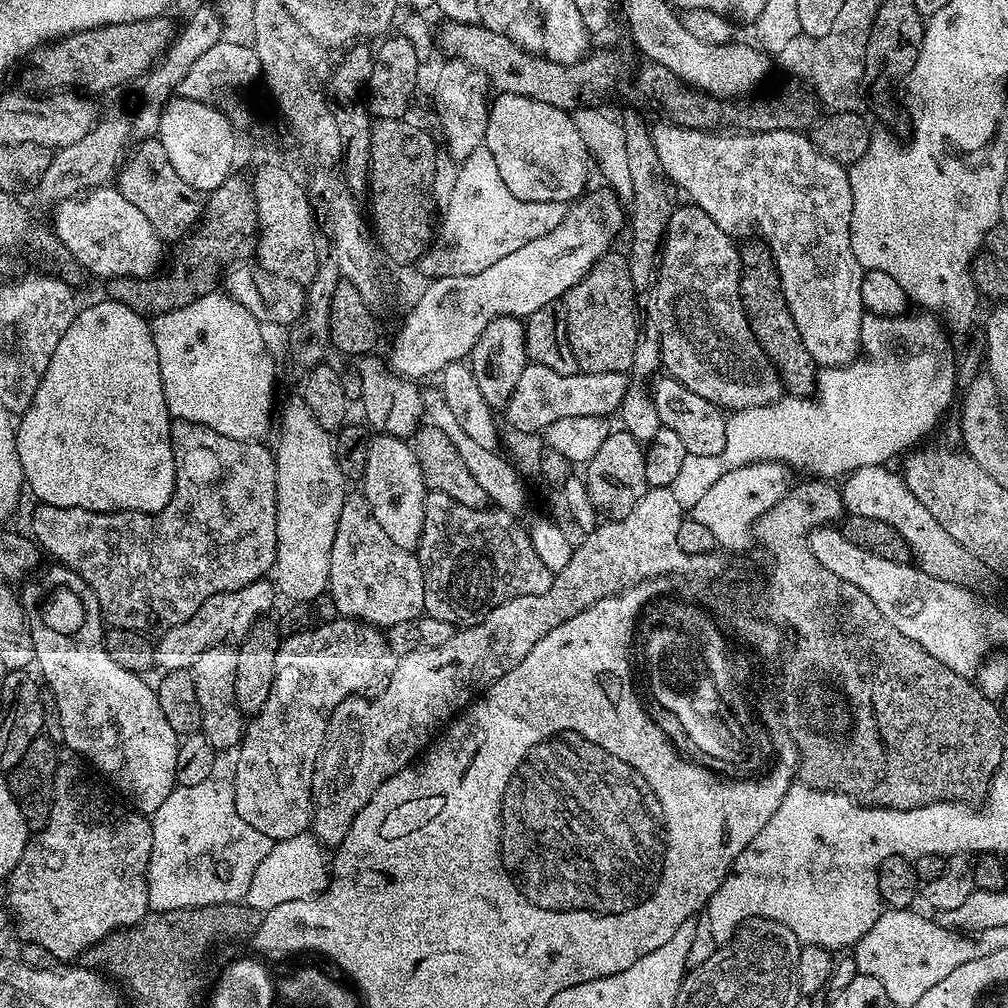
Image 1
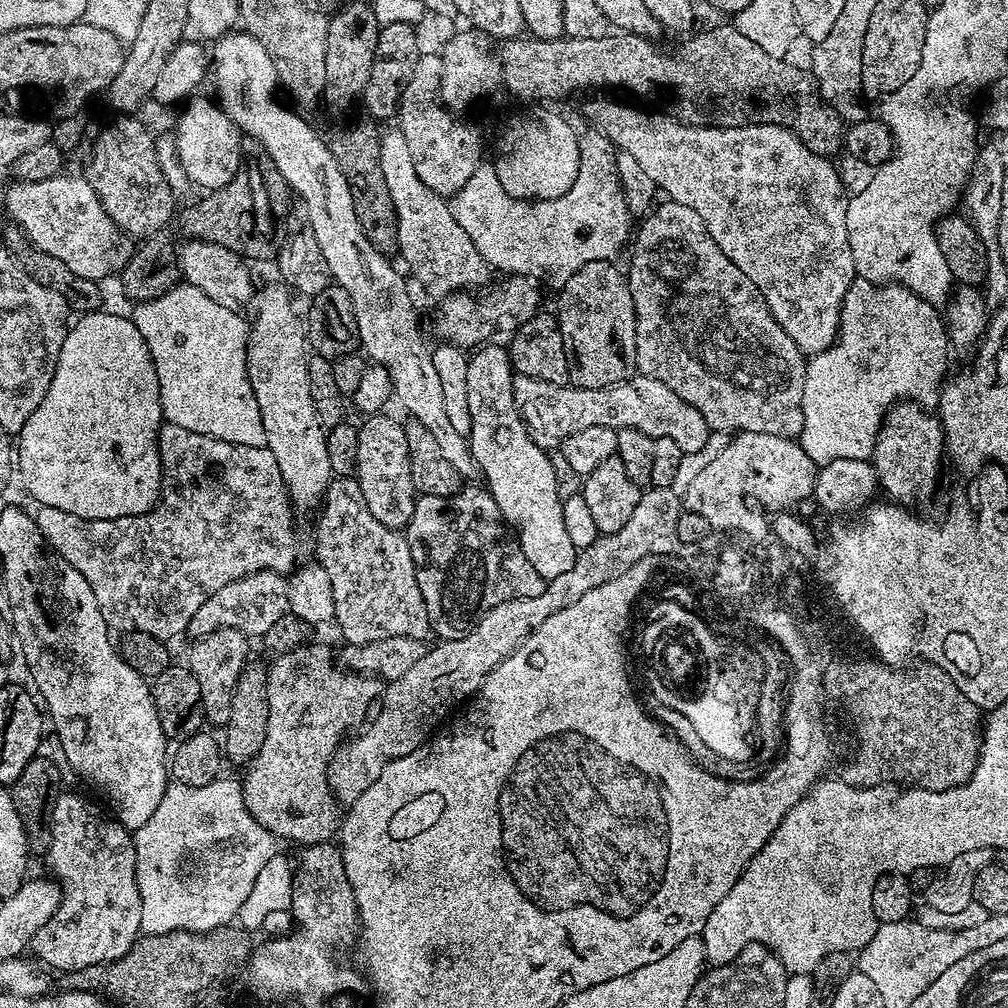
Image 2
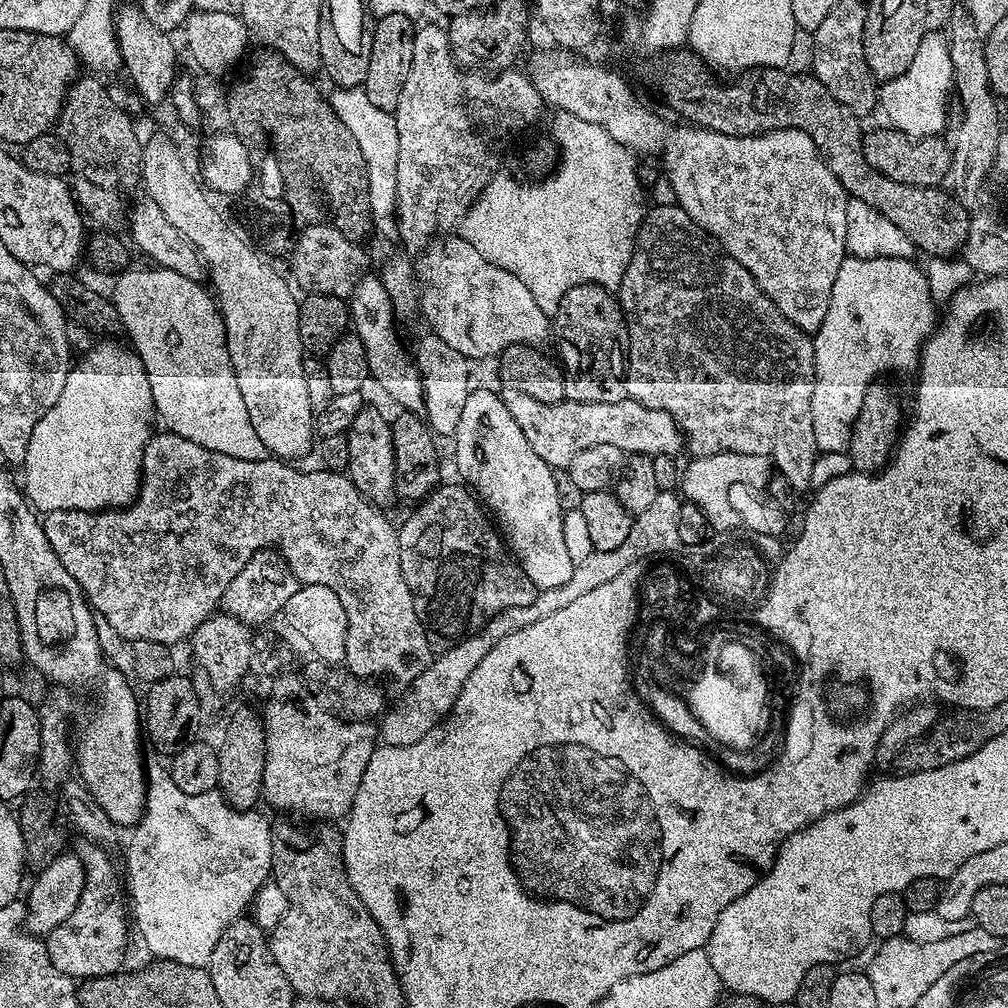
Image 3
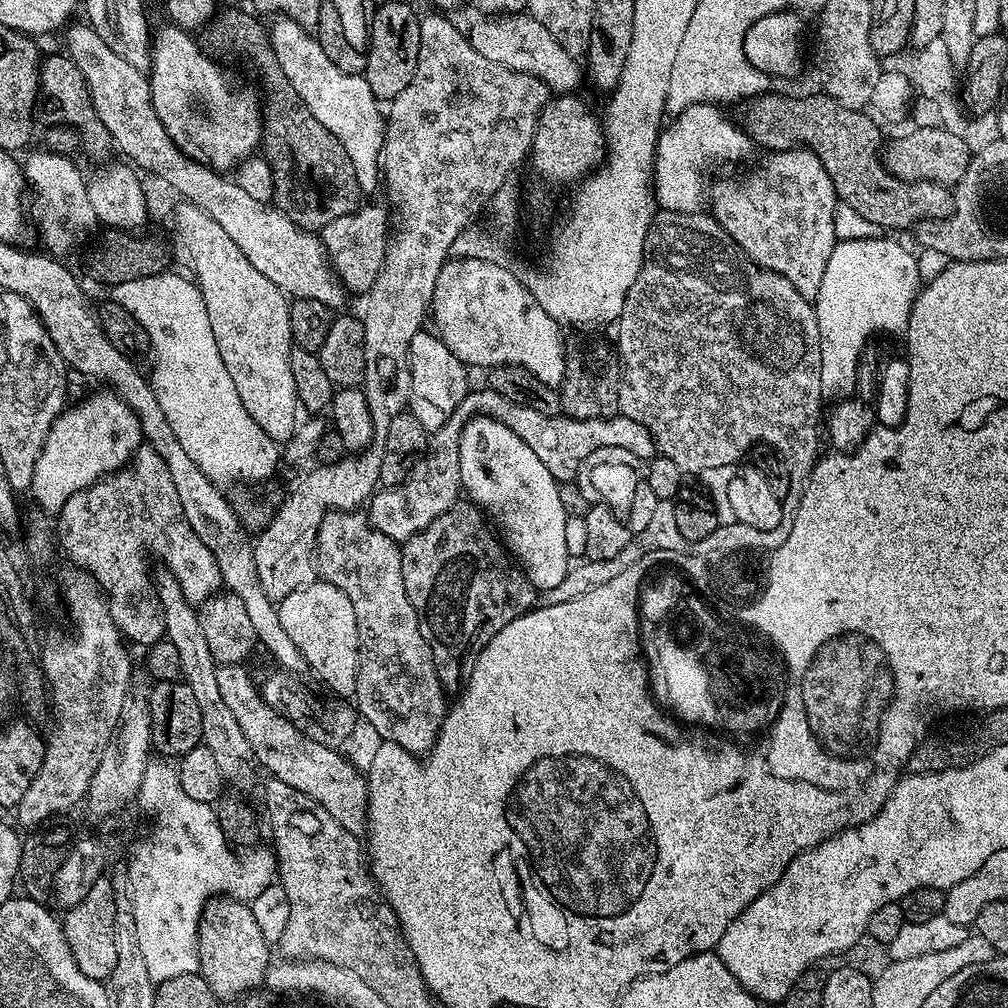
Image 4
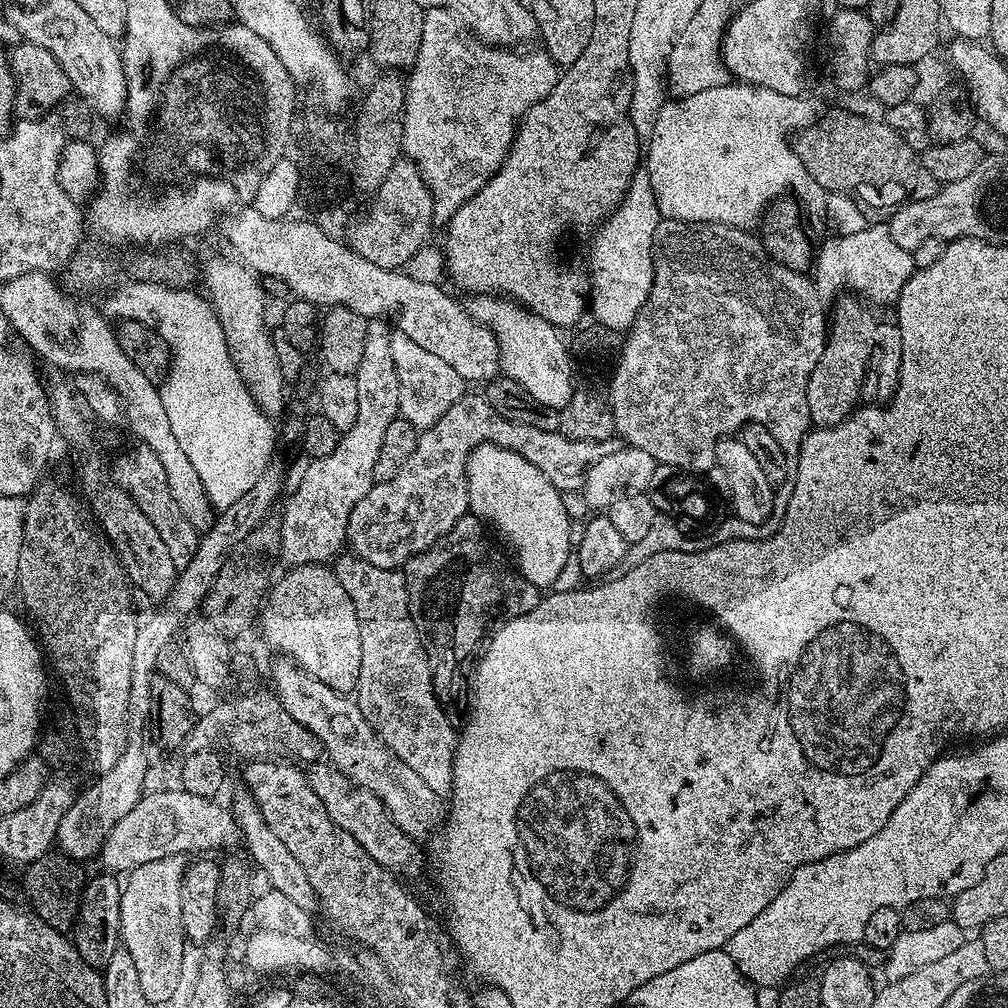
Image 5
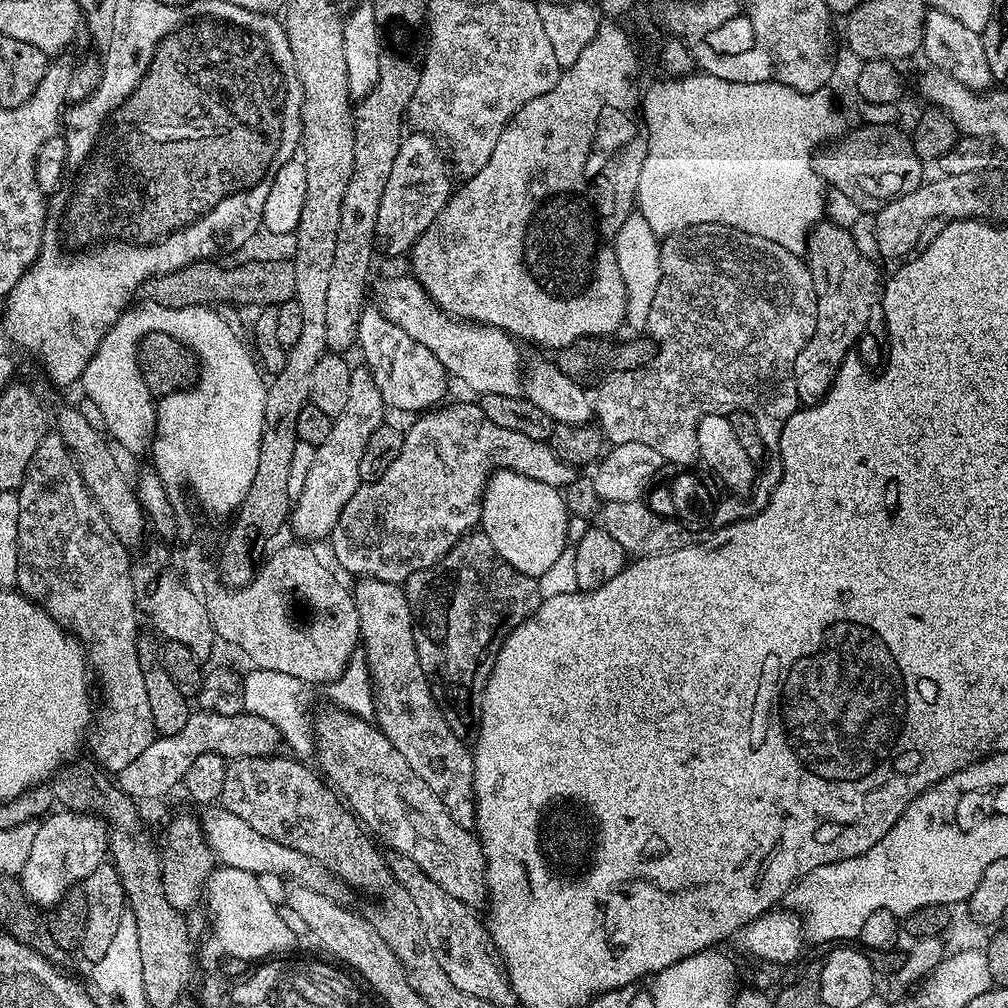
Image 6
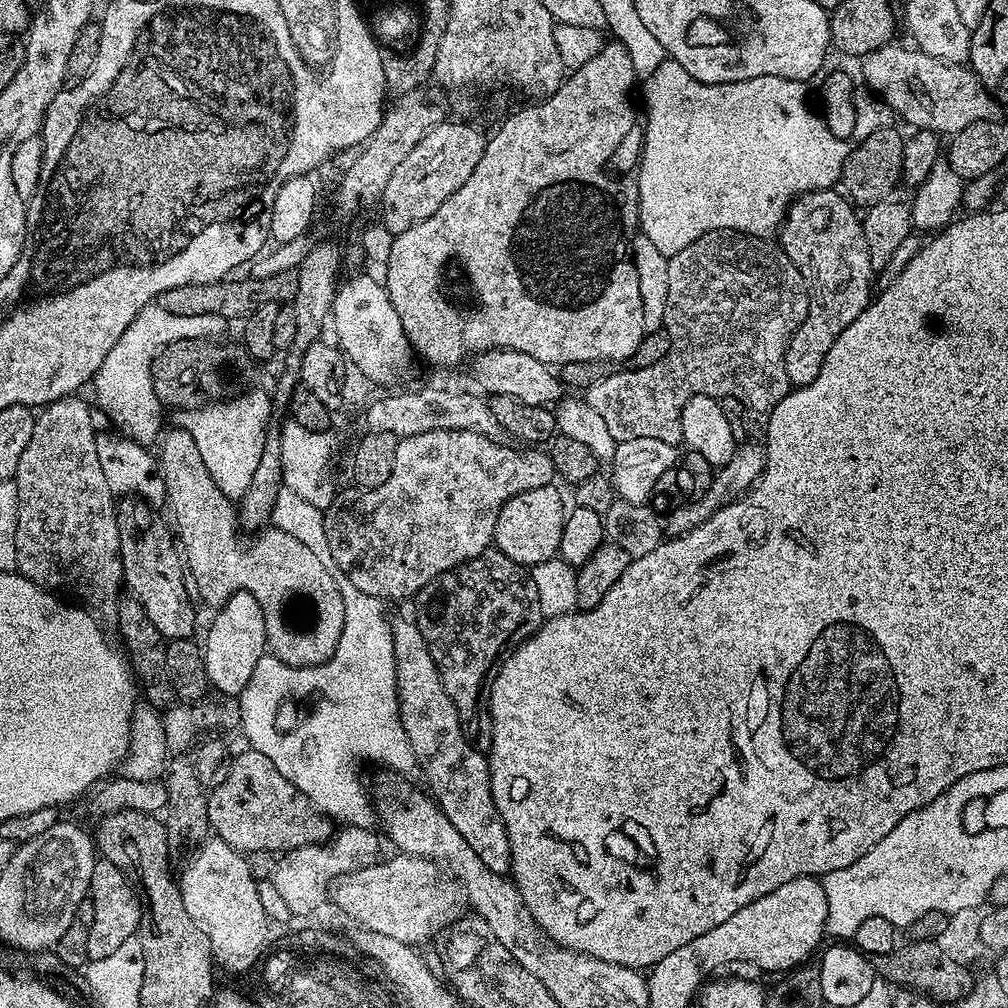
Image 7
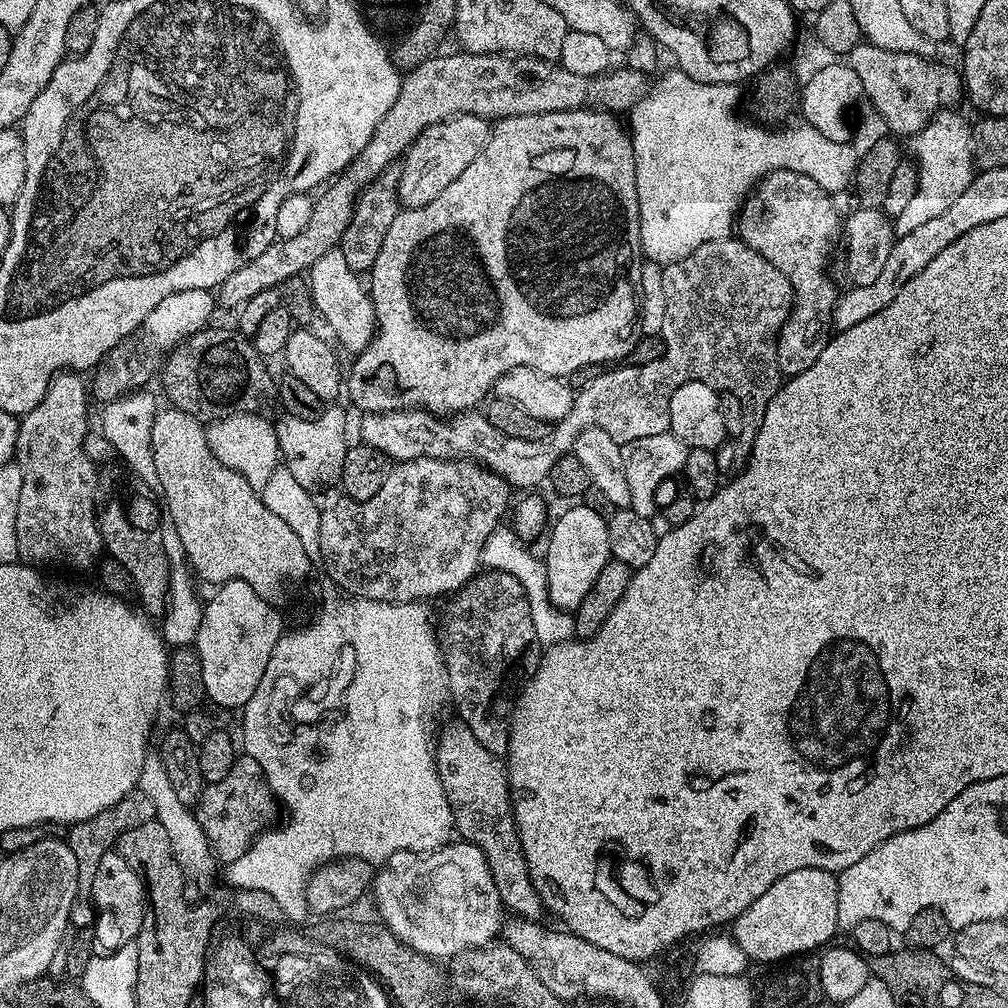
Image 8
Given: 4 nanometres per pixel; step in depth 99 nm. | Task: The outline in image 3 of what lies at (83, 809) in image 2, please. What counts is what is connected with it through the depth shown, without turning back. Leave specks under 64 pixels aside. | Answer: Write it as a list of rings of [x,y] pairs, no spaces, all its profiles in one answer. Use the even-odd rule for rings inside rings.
[[[93,842],[81,843],[78,849],[84,864],[84,889],[74,914],[48,933],[46,943],[50,962],[62,970],[62,974],[77,982],[93,980],[96,976],[114,976],[125,967],[124,951],[128,948],[130,912],[126,907],[126,888],[122,876],[116,873],[116,864],[109,853]]]

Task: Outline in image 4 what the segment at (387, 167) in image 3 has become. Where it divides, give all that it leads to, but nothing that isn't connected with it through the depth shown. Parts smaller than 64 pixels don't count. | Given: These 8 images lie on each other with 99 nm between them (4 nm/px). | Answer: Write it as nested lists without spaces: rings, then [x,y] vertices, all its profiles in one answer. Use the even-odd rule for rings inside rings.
[[[287,18],[272,21],[270,35],[274,58],[278,58],[278,66],[288,79],[288,85],[296,91],[296,97],[303,102],[306,110],[310,110],[310,114],[314,114],[314,118],[318,118],[318,122],[322,122],[322,126],[326,126],[326,130],[342,142],[354,166],[361,193],[374,191],[382,184],[386,116],[381,101],[377,100],[374,90],[370,90],[370,82],[366,82],[361,73],[339,68],[307,27]]]

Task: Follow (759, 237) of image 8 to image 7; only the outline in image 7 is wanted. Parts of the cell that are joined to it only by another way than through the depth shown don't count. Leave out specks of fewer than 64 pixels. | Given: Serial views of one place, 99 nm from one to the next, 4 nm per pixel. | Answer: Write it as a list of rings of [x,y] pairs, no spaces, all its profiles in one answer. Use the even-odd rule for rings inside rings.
[[[835,187],[816,189],[796,197],[788,205],[787,212],[778,229],[779,247],[798,266],[808,287],[808,313],[790,338],[784,355],[784,365],[789,385],[801,388],[822,370],[830,346],[862,314],[874,296],[872,275],[874,269],[870,262],[870,250],[866,246],[864,226],[857,209],[850,203],[847,195],[839,196]]]

